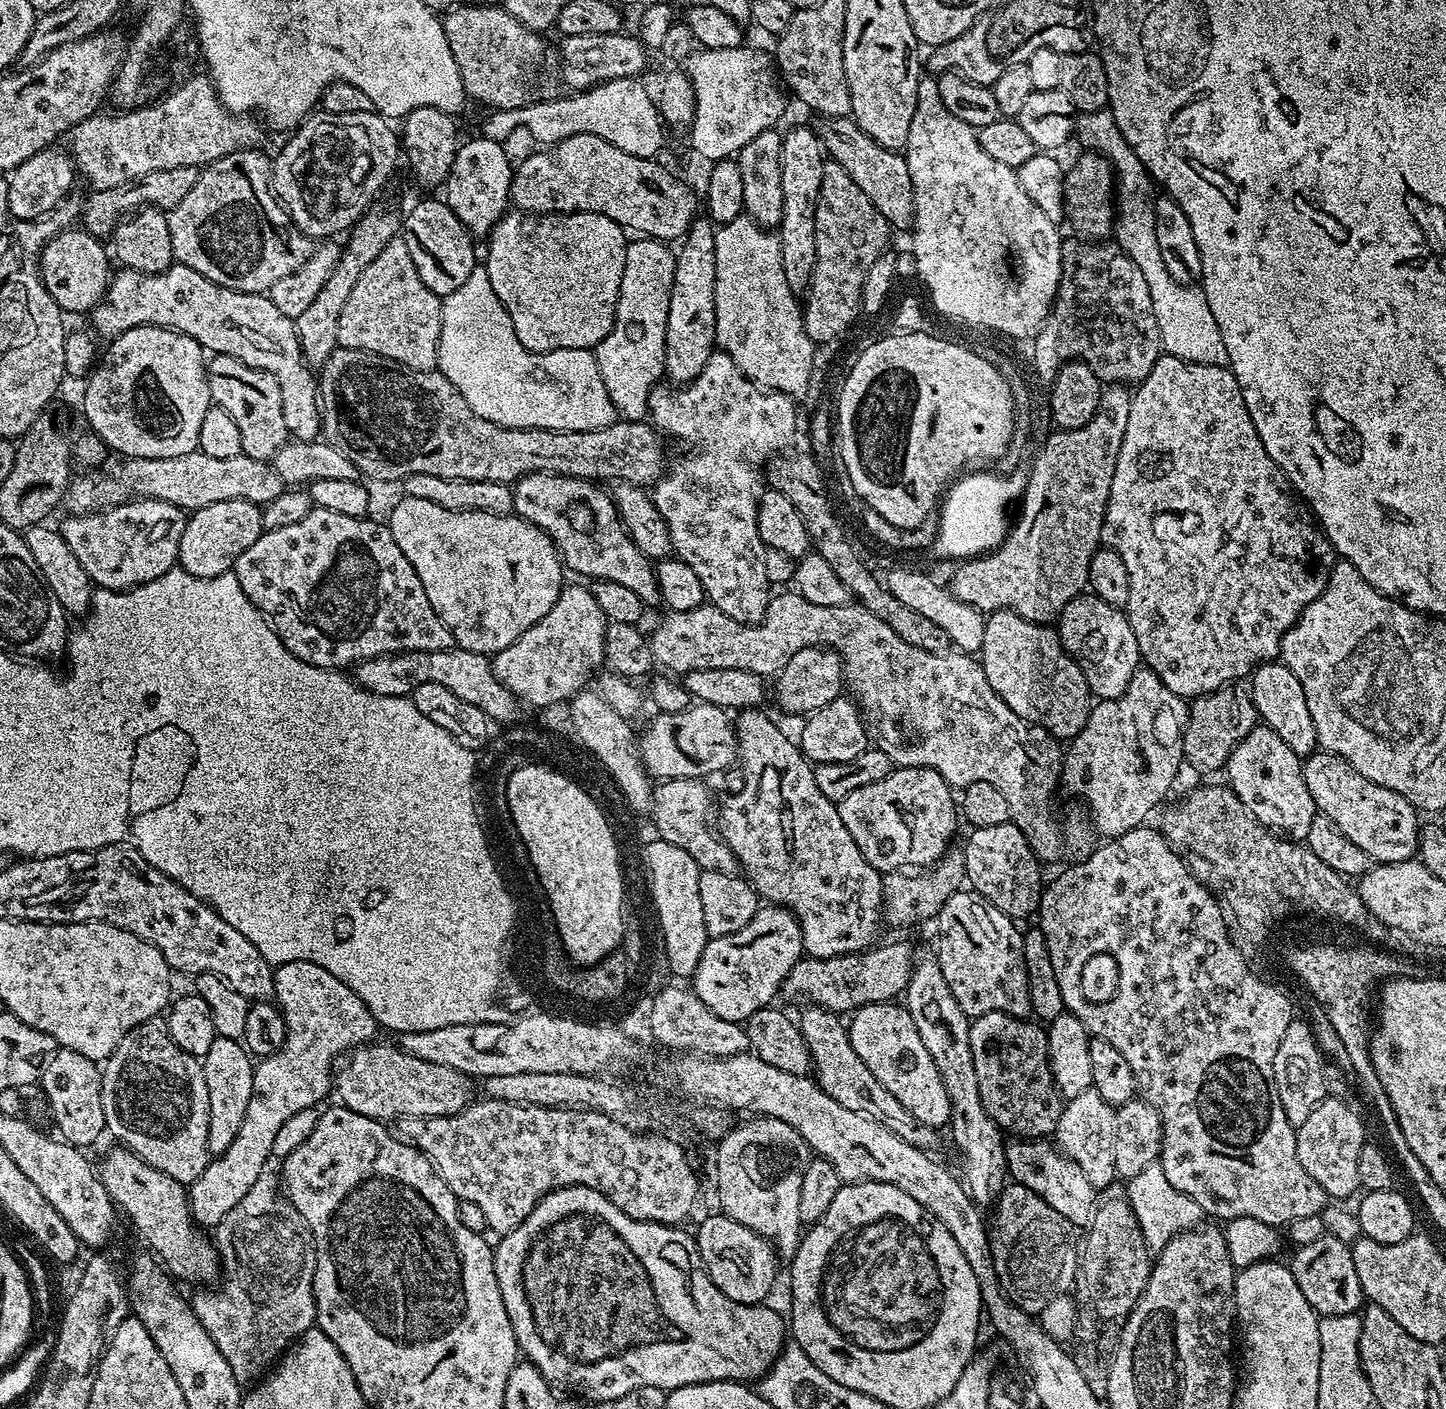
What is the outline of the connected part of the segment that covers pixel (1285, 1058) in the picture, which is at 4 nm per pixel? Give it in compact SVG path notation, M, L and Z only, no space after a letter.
M1294 1018L1290 1026L1286 1028L1274 1056L1274 1080L1278 1088L1279 1102L1293 1127L1297 1128L1302 1122L1306 1122L1317 1105L1327 1099L1324 1076L1327 1066L1327 1061L1324 1061L1311 1028L1300 1018Z

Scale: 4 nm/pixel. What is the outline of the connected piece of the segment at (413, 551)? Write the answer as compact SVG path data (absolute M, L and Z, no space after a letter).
M404 496L393 506L392 513L386 517L386 523L390 534L394 534L394 542L398 542L398 550L402 550L402 554L406 554L410 566L414 566L414 570L418 574L418 582L422 582L422 590L426 590L426 598L430 598L430 606L434 606L434 614L438 614L438 618L442 618L442 622L450 630L453 641L466 650L495 654L510 646L524 631L534 626L551 610L561 589L566 584L566 579L564 579L566 569L561 561L560 552L556 549L556 543L541 528L515 514L499 516L489 512L455 512L446 510L446 506L436 506L434 502L428 502L426 498Z

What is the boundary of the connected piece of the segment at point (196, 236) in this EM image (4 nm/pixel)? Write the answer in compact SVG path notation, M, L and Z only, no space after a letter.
M243 148L240 152L218 158L213 164L203 165L198 182L194 182L190 194L186 194L186 198L182 198L182 202L167 213L175 263L198 270L202 278L210 278L210 282L215 284L239 292L261 294L267 293L280 278L298 271L310 259L314 244L290 223L284 205L277 200L271 181L272 166L273 161L269 157L267 160L256 148Z

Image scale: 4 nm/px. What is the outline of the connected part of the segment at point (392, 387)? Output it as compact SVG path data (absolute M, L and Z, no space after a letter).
M337 347L334 352L330 353L328 360L318 372L323 439L341 451L358 468L361 477L367 478L369 476L372 480L396 480L396 482L400 482L410 474L433 474L451 480L498 481L510 484L524 476L520 472L520 428L502 427L475 414L472 404L466 402L462 394L459 394L458 388L438 370L418 371L400 366L392 370L396 372L388 372L387 367L389 368L389 365L381 357L365 354L357 348Z

